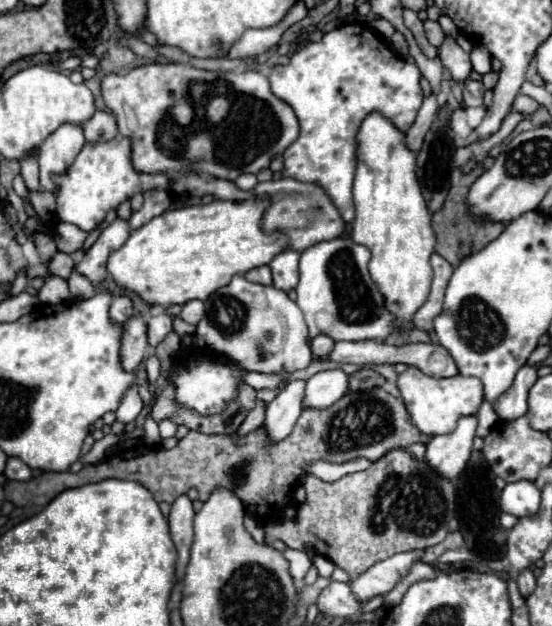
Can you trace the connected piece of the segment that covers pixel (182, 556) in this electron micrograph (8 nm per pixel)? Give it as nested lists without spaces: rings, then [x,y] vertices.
[[[180,495],[170,509],[170,535],[178,551],[178,563],[176,563],[176,577],[184,577],[184,569],[190,557],[190,545],[192,545],[192,523],[194,523],[194,509],[188,495]]]

